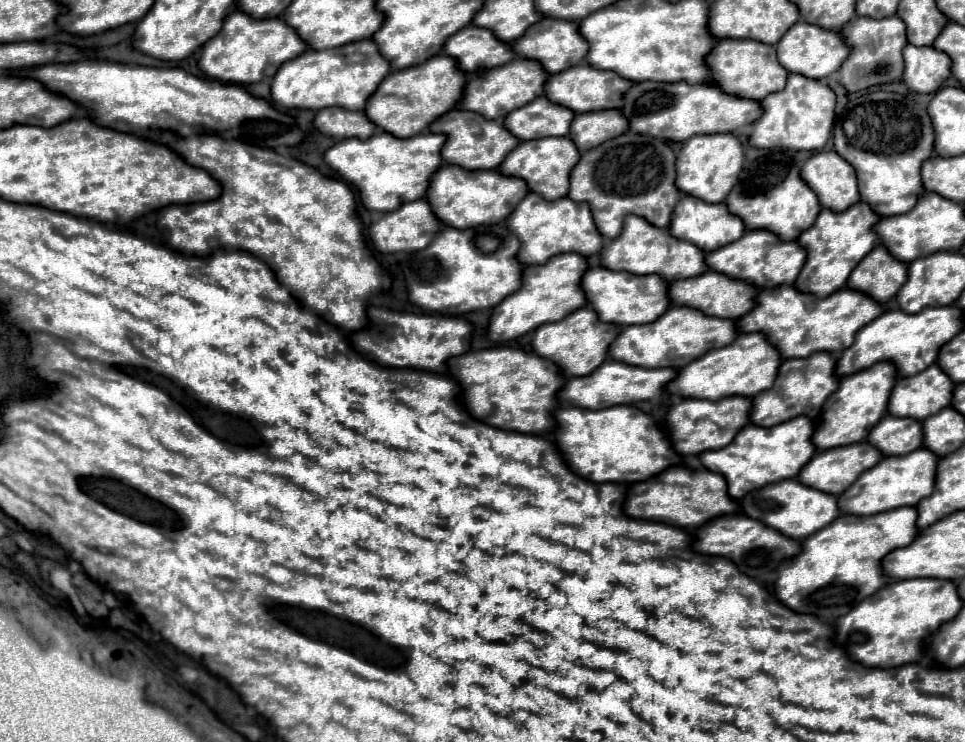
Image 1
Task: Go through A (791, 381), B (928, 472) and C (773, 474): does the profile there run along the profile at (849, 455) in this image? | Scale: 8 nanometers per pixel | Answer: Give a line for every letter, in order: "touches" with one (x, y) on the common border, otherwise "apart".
A: apart
B: touches (859, 475)
C: touches (807, 463)

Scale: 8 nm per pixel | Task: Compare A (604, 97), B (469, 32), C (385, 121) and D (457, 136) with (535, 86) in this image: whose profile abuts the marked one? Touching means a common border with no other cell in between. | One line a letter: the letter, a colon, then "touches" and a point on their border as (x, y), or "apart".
A: touches (543, 85)
B: touches (501, 65)
C: touches (463, 91)
D: touches (480, 113)

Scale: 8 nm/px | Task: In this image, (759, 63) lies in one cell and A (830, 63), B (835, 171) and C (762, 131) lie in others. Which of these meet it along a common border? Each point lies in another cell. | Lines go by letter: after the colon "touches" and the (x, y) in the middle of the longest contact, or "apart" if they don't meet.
A: touches (779, 61)
B: apart
C: touches (777, 91)

